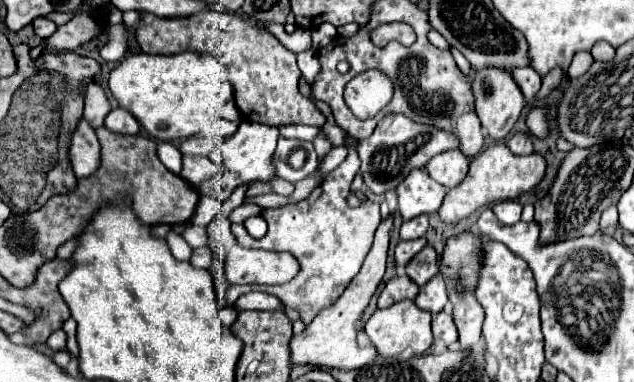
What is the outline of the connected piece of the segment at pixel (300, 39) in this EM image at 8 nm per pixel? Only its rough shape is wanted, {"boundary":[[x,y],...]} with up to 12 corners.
{"boundary":[[260,22],[290,52],[300,54],[312,46],[310,30],[288,34],[283,25]]}

